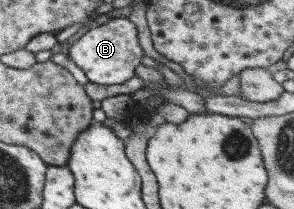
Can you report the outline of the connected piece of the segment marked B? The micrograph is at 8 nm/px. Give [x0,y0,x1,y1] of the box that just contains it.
[67,17,143,85]

